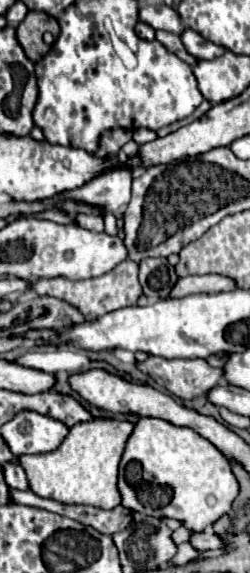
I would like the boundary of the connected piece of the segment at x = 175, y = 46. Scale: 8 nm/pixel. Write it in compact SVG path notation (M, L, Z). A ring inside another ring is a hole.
M156 31L156 39L158 39L170 53L178 55L182 61L186 61L186 63L190 63L190 65L196 63L196 59L190 57L190 55L186 53L186 49L182 47L182 41L180 41L178 35L170 35L168 31Z

